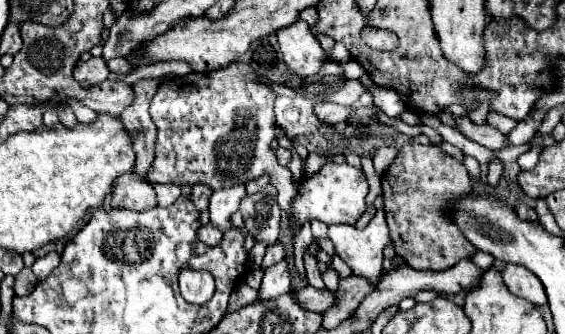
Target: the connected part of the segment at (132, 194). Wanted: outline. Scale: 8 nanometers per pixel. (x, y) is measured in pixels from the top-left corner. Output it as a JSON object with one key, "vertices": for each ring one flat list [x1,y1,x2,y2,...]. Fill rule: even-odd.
{"vertices":[[136,173,120,175,120,179,116,179,116,191,112,191,112,205,128,207,134,211,148,209,148,207,156,205,154,187,146,181,142,181]]}

